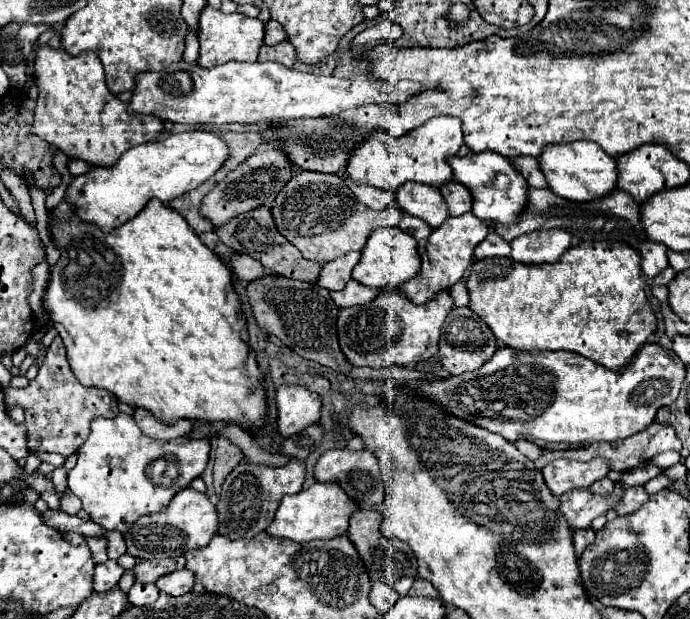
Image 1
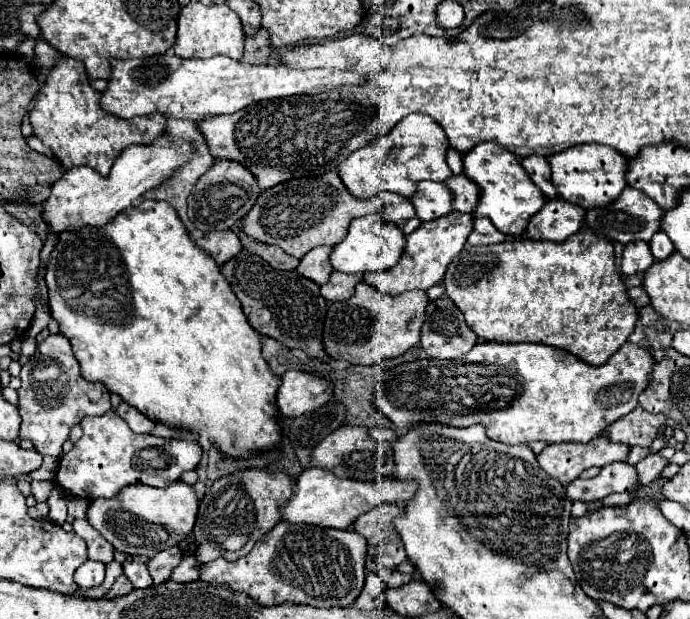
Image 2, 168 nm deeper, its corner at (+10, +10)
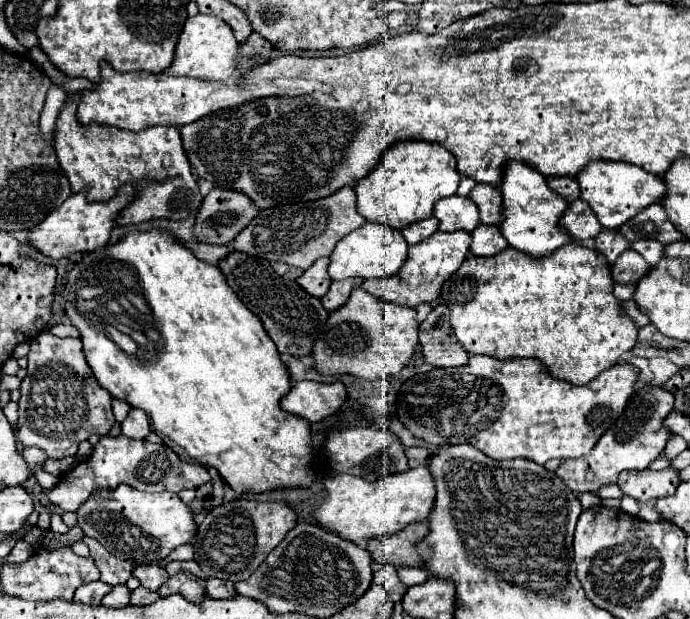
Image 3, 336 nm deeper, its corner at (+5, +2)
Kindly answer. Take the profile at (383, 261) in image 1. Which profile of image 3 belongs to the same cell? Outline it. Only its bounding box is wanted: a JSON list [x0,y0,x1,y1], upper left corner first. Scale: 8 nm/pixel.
[328,223,408,279]

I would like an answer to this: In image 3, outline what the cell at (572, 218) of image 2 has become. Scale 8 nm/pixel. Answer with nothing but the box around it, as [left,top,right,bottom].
[560,199,602,243]

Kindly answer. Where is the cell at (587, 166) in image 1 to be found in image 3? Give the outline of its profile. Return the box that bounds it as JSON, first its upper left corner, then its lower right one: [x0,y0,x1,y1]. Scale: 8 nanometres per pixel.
[576,161,666,229]

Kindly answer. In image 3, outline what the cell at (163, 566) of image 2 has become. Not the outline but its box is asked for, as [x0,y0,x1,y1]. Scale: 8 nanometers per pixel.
[160,571,204,601]

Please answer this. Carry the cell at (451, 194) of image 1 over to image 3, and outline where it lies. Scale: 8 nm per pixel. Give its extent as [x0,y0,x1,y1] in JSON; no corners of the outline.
[468,183,500,225]

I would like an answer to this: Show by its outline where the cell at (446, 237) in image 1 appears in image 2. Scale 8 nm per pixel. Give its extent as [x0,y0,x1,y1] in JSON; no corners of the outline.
[363,211,473,295]

